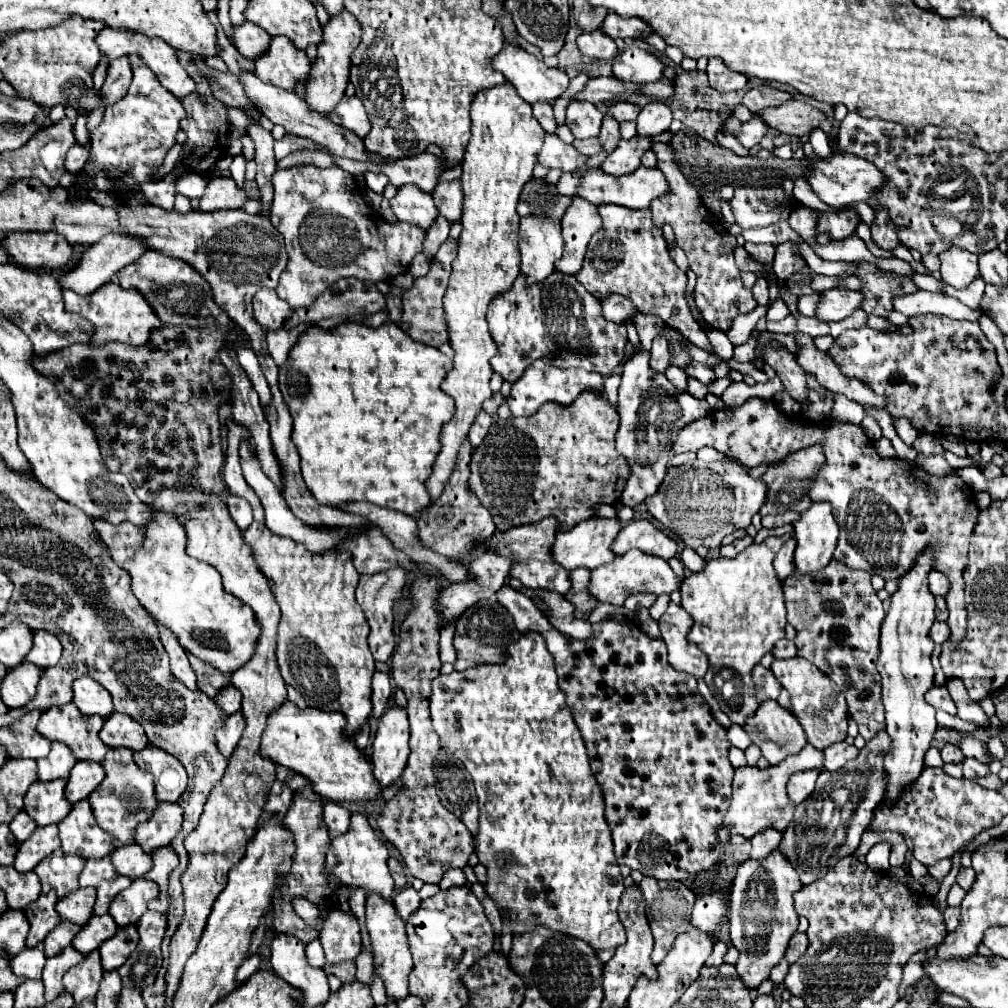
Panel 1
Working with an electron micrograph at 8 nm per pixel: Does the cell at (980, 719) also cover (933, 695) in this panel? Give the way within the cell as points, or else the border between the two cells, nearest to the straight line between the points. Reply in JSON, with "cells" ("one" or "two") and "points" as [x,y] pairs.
{"cells":"two","points":[[946,684],[950,696],[953,698],[953,701],[957,706],[957,714]]}

